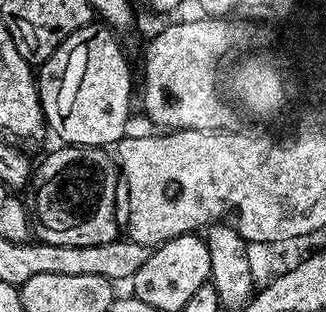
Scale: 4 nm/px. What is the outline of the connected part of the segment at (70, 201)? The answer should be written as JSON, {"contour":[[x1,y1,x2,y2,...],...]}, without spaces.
{"contour":[[61,144,40,166,30,173,30,184,26,192,26,208,30,218,30,229,35,240,51,245,73,245,94,247,94,243,110,243,117,240,116,233,116,185,118,189,118,166,113,154,104,147,91,145]]}

